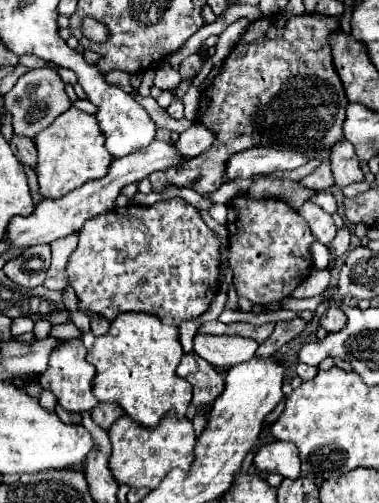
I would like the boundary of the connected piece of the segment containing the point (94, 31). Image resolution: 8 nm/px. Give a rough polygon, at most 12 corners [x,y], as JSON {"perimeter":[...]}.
{"perimeter":[[84,18],[82,30],[90,40],[104,42],[106,26]]}

